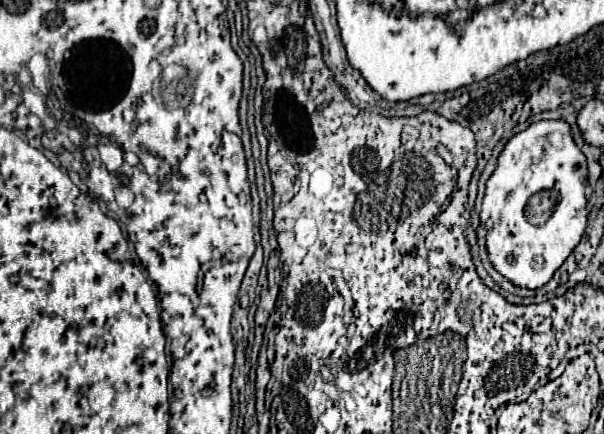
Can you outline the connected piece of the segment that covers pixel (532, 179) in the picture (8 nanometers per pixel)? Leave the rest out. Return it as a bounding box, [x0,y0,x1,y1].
[480,120,586,290]

